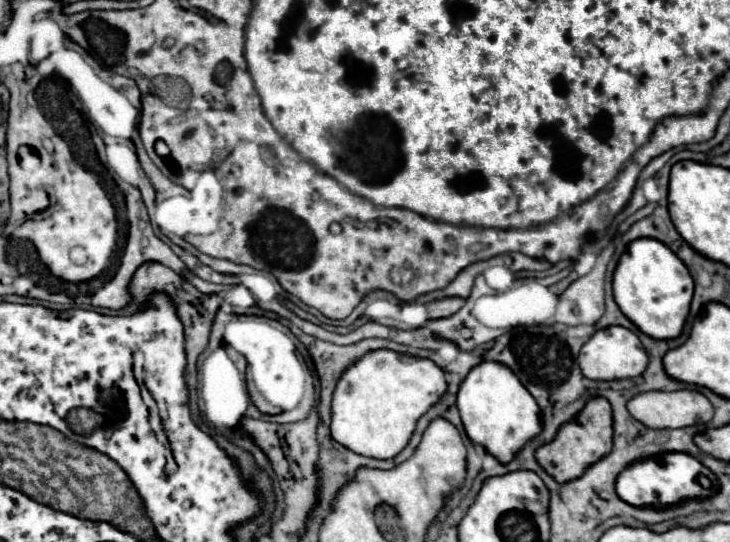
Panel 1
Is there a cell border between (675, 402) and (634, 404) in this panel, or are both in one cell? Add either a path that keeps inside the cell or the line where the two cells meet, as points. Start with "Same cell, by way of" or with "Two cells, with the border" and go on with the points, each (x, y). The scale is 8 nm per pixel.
Same cell, by way of (655, 404)

